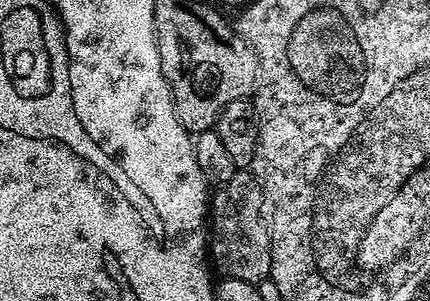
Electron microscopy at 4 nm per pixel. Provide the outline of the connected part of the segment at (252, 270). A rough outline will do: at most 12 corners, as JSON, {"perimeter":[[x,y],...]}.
{"perimeter":[[237,172],[209,202],[222,277],[270,279],[263,189]]}

